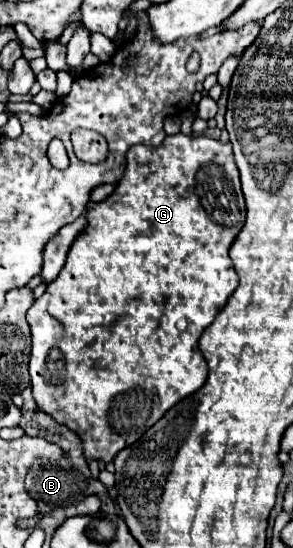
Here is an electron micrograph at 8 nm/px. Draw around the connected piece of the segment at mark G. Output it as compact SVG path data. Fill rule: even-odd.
M183 133L167 135L159 147L135 145L127 151L125 173L121 181L115 185L115 191L107 199L99 203L91 203L85 217L87 217L87 227L73 241L67 253L65 267L61 269L57 279L51 281L51 285L47 285L47 291L41 295L41 299L35 299L35 303L27 311L27 323L31 329L29 373L31 373L33 397L39 403L39 409L43 409L45 413L51 413L57 421L65 423L71 431L75 431L81 437L87 459L103 459L107 463L121 449L135 443L175 403L195 393L207 379L207 361L201 355L197 341L203 329L215 319L219 309L223 309L229 295L239 285L239 277L229 259L229 247L245 223L245 199L241 193L239 169L233 159L233 147L231 143L221 143L205 135L197 137L197 135L183 135ZM181 319L187 321L185 329L179 329L177 325Z

